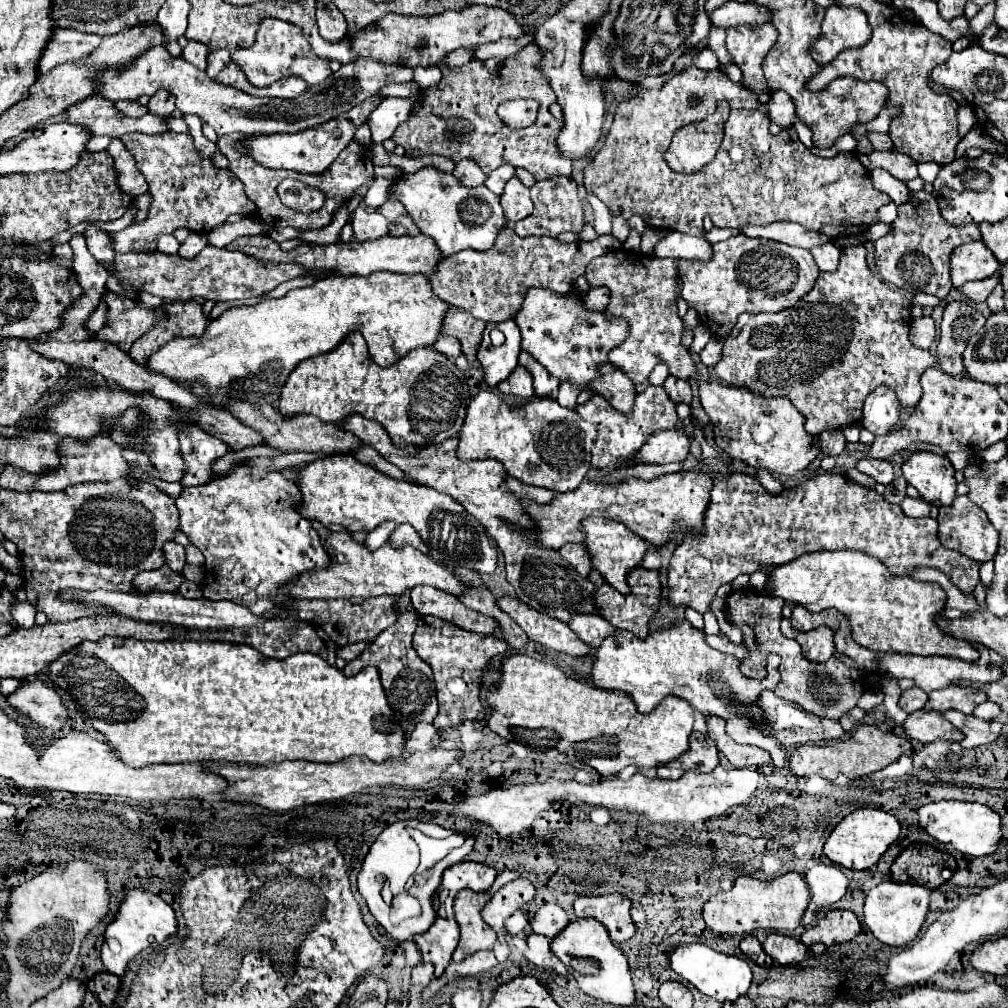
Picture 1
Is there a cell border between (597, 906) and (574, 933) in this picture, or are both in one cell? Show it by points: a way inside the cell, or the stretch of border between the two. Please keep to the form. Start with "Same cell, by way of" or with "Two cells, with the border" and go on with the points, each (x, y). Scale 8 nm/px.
Two cells, with the border (576, 917), (594, 918), (595, 920), (598, 920), (609, 931), (609, 936), (611, 937), (611, 940), (613, 940), (615, 944), (620, 945)

